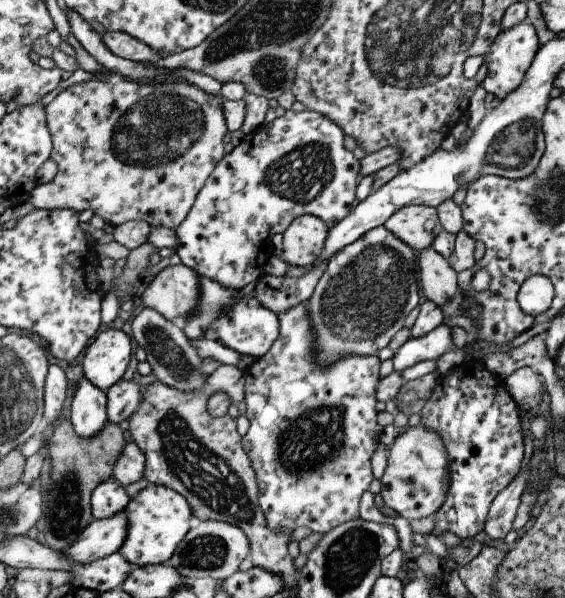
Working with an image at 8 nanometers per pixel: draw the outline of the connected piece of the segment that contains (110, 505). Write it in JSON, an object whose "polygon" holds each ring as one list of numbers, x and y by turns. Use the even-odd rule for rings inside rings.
{"polygon":[[114,478,98,484,91,495,91,510,95,519,104,519,124,511,130,498]]}

